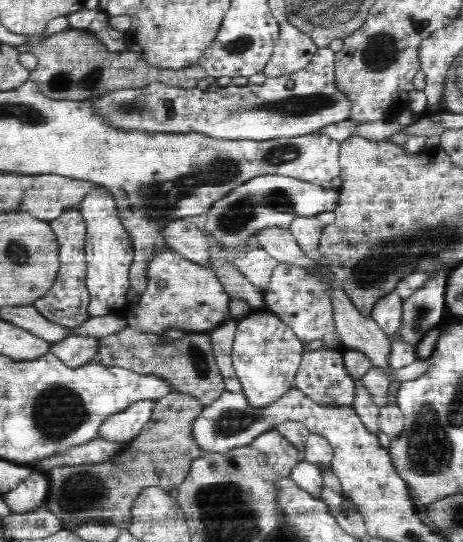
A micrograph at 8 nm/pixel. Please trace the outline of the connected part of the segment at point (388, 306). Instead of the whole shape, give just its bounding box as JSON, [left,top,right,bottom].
[370,292,403,337]

